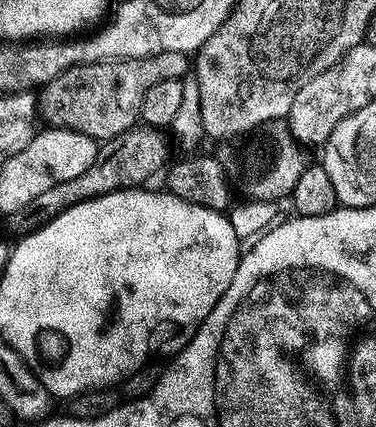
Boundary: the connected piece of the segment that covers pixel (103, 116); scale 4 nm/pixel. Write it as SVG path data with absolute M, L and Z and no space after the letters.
M158 53L141 59L114 59L107 63L79 63L77 67L66 69L66 73L54 77L47 83L43 90L44 97L42 95L40 99L43 122L45 119L48 127L70 129L97 141L115 141L137 126L142 109L142 97L146 97L146 92L153 85L167 79L183 80L189 71L189 56L182 53Z

